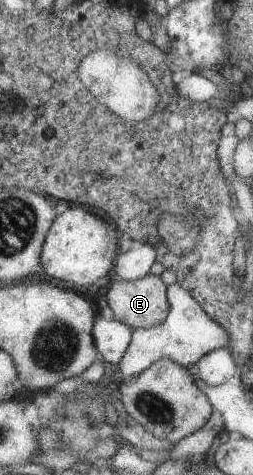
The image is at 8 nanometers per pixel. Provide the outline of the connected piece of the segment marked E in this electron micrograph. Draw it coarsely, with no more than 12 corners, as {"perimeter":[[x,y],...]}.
{"perimeter":[[161,275],[115,281],[107,304],[134,329],[161,325],[170,311]]}

